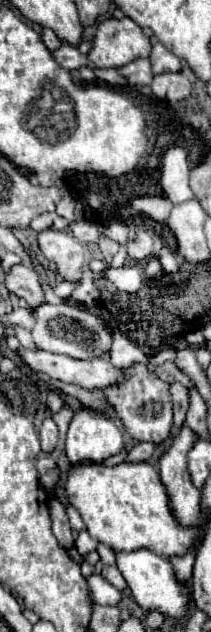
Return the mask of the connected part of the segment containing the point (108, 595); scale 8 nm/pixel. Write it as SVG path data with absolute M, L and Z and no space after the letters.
M91 575L87 579L87 583L89 583L93 603L97 603L97 605L117 605L121 601L121 591L115 589L111 583L107 583L101 575Z

